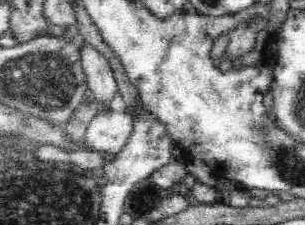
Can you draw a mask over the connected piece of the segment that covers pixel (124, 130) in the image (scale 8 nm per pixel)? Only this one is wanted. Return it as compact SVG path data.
M102 110L85 128L83 142L89 150L117 154L131 134L131 113Z

